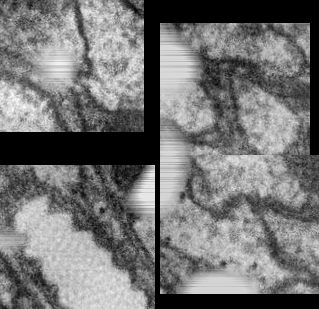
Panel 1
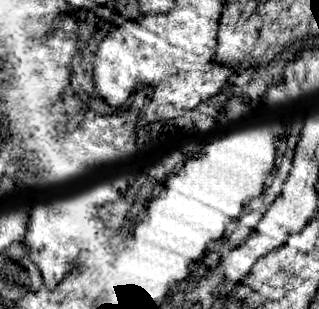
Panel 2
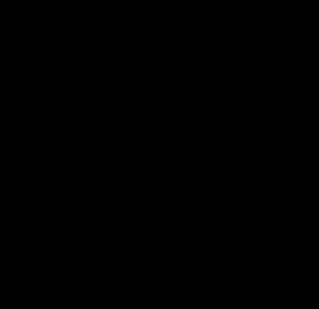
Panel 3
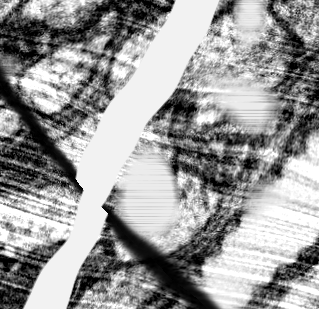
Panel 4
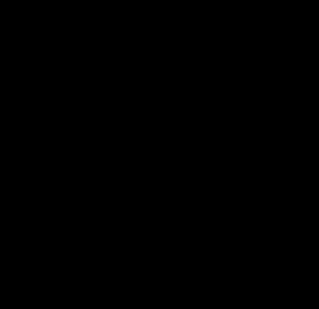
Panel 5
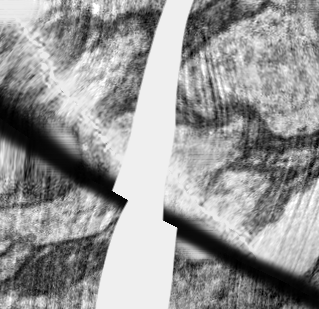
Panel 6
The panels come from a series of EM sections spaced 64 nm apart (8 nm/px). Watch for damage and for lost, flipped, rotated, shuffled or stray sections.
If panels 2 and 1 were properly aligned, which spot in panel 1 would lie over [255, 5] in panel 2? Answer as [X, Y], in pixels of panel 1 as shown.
[36, 1]

